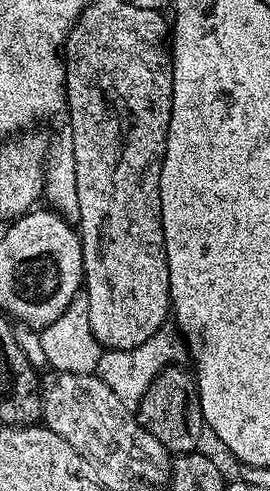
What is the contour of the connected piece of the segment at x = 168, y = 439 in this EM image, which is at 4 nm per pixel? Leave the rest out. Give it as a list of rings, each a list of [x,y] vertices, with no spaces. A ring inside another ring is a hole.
[[[180,365],[165,367],[140,398],[138,418],[146,433],[150,433],[150,437],[158,437],[160,444],[173,456],[195,452],[199,448],[196,446],[200,443],[200,434],[205,434],[206,424],[193,372],[183,371]]]

